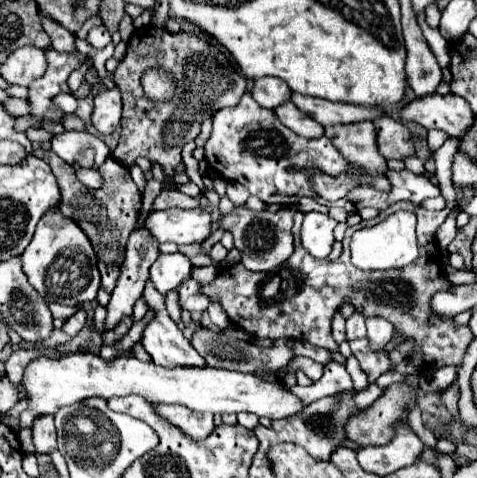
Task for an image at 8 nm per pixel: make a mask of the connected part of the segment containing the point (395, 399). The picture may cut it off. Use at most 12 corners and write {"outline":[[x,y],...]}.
{"outline":[[407,384],[383,396],[345,424],[359,448],[385,446],[405,406],[417,400]]}

